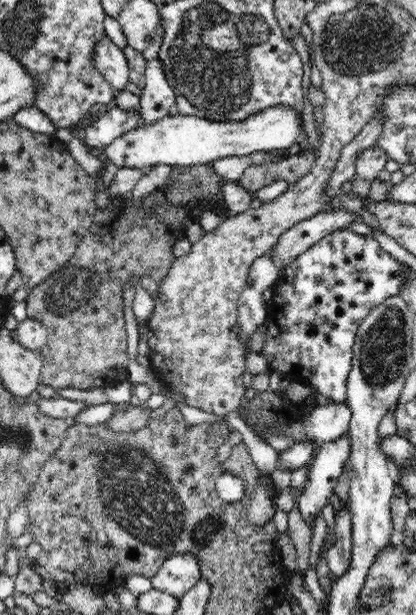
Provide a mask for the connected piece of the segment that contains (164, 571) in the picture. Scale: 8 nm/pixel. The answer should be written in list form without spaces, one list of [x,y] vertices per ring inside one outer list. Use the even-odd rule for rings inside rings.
[[[178,554],[165,559],[150,578],[152,587],[181,599],[201,577],[199,560],[193,554]]]

